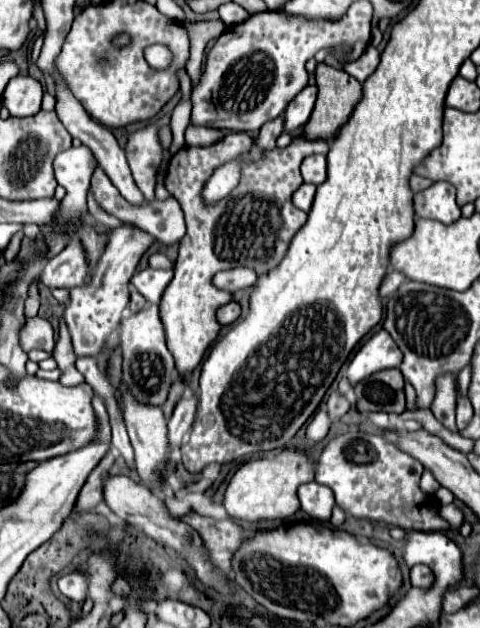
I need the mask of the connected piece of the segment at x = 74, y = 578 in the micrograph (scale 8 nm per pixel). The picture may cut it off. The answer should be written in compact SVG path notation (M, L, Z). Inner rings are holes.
M73 570L59 578L59 590L65 598L73 602L83 602L87 598L87 576L81 570Z

